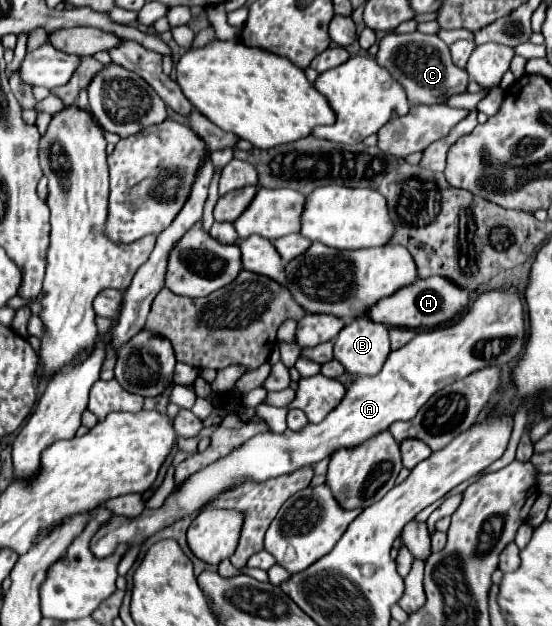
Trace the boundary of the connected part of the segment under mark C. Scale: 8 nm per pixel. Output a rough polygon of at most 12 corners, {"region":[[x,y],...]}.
{"region":[[387,33],[377,63],[411,105],[467,91],[437,35]]}

